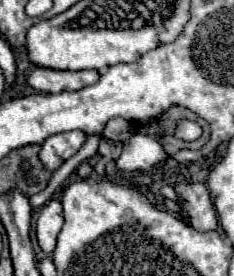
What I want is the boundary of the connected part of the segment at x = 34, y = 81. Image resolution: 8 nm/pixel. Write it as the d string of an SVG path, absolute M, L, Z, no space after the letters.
M37 67L27 77L29 85L41 93L63 93L79 91L99 81L99 71L55 71Z

